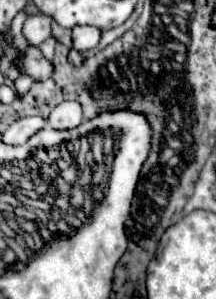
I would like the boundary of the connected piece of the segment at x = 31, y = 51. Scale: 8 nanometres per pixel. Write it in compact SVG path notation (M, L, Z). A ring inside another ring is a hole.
M29 47L29 49L27 49L27 61L23 61L23 73L27 73L27 75L31 75L33 79L41 81L41 79L51 77L53 67L51 67L51 63L41 55L41 51L39 51L37 47Z

